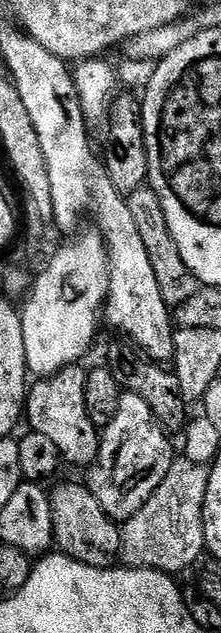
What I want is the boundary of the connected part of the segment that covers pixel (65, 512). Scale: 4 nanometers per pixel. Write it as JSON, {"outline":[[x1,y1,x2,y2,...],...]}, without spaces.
{"outline":[[83,483,60,484,56,489,51,489,48,505,60,510,52,515,52,534,55,547,63,555,86,566,105,570,113,567,120,546,120,528,117,521,104,513,98,498,94,498,87,486]]}

